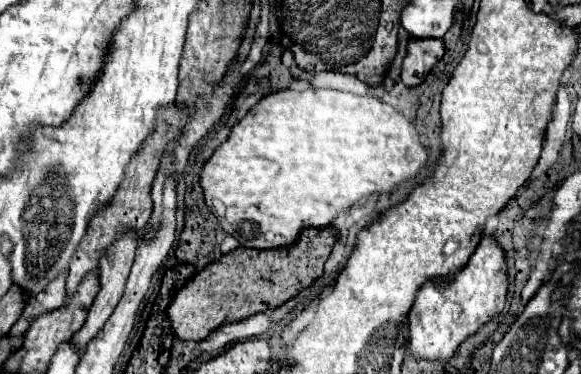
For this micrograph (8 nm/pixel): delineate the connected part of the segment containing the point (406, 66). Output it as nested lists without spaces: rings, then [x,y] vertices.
[[[415,40],[407,44],[407,56],[401,66],[401,80],[405,86],[417,86],[431,72],[437,60],[441,60],[445,48],[443,40]]]

